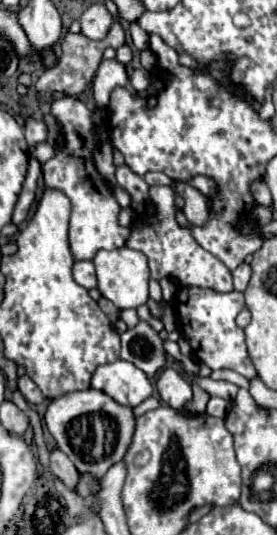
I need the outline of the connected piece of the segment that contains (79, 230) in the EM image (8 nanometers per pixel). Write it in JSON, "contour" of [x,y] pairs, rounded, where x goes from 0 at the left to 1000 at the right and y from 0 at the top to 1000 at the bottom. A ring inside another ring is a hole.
{"contour":[[[231,179],[195,187],[188,217],[209,224],[231,247],[231,269],[209,277],[202,292],[159,303],[152,321],[166,348],[224,355],[260,378],[253,404],[253,467],[267,486],[332,486],[354,467],[412,467],[448,460],[462,445],[462,426],[426,419],[433,385],[412,374],[404,351],[368,336],[339,310],[339,228],[325,206],[274,183]]]}

